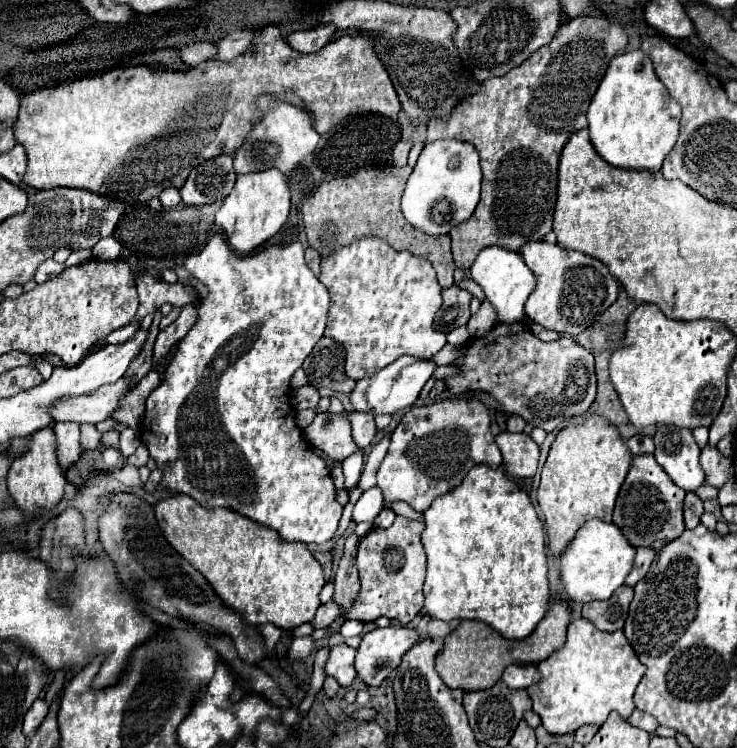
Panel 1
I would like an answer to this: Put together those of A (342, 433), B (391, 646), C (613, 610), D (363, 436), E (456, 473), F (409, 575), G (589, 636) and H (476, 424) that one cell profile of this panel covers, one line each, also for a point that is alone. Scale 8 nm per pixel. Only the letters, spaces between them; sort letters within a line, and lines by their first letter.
A
B
C
D
E H
F
G

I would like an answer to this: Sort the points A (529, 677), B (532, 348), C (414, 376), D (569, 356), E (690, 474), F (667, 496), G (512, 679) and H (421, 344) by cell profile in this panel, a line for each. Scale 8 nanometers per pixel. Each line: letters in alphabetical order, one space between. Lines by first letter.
A G
B D
C
E
F
H

